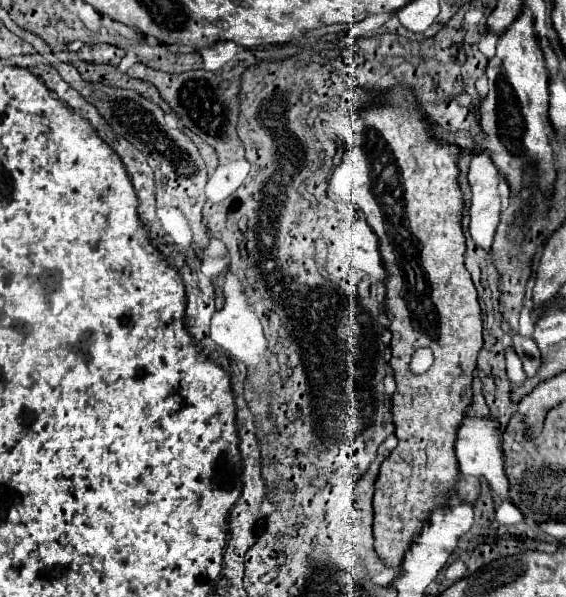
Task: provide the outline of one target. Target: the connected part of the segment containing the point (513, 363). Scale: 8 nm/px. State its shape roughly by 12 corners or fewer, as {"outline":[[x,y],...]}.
{"outline":[[509,342],[505,348],[507,376],[513,386],[521,386],[527,380],[521,368],[519,356]]}

